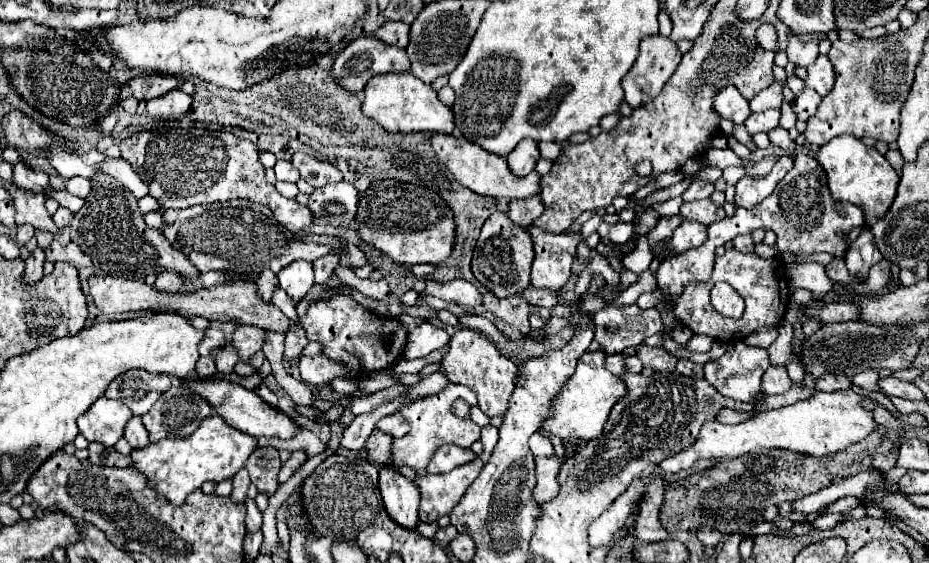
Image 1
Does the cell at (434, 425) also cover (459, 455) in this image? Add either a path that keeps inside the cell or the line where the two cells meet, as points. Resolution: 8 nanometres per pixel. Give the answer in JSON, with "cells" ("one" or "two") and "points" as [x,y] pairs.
{"cells":"two","points":[[426,469],[432,453],[435,453],[435,450],[440,445],[456,444],[463,448],[470,448]]}

